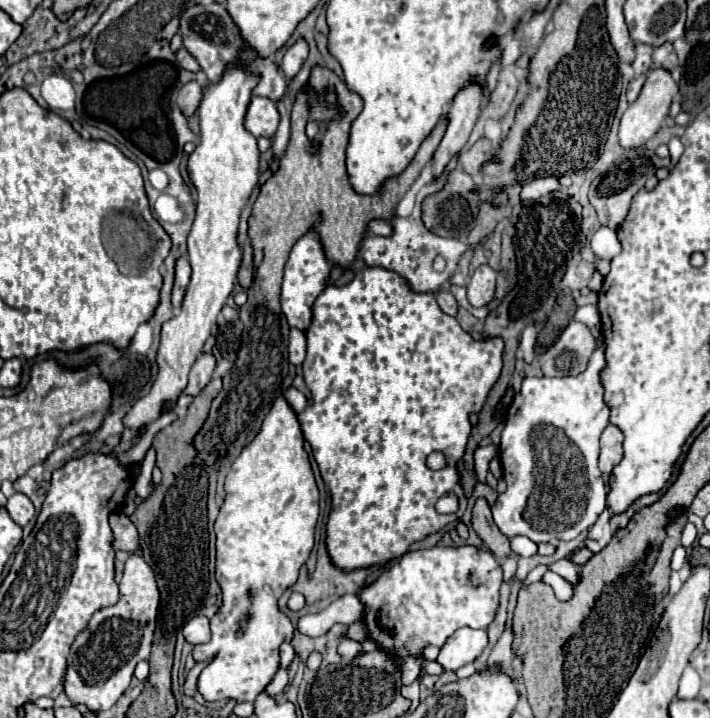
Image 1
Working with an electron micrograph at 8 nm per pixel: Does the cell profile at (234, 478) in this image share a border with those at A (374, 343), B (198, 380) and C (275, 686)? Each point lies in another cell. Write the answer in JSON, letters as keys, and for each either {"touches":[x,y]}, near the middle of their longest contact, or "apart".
{"A":{"touches":[300,427]},"B":"apart","C":{"touches":[271,679]}}

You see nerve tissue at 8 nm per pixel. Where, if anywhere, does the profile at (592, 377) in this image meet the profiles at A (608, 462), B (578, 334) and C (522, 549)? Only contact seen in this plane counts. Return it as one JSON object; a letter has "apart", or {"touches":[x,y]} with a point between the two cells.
{"A":{"touches":[599,451]},"B":{"touches":[588,356]},"C":{"touches":[526,537]}}

